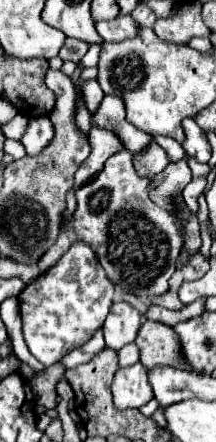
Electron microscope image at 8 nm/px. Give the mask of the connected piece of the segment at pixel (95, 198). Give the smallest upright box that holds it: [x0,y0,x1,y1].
[38,151,184,297]

